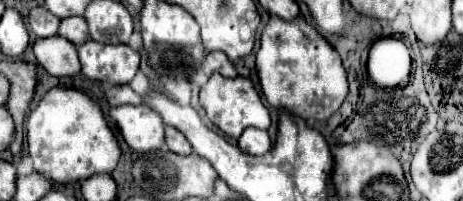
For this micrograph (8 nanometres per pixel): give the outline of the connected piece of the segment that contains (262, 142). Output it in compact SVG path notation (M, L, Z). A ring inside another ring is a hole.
M246 128L246 132L238 138L238 146L244 154L250 156L262 156L272 148L270 136L266 130L258 130L258 128Z

